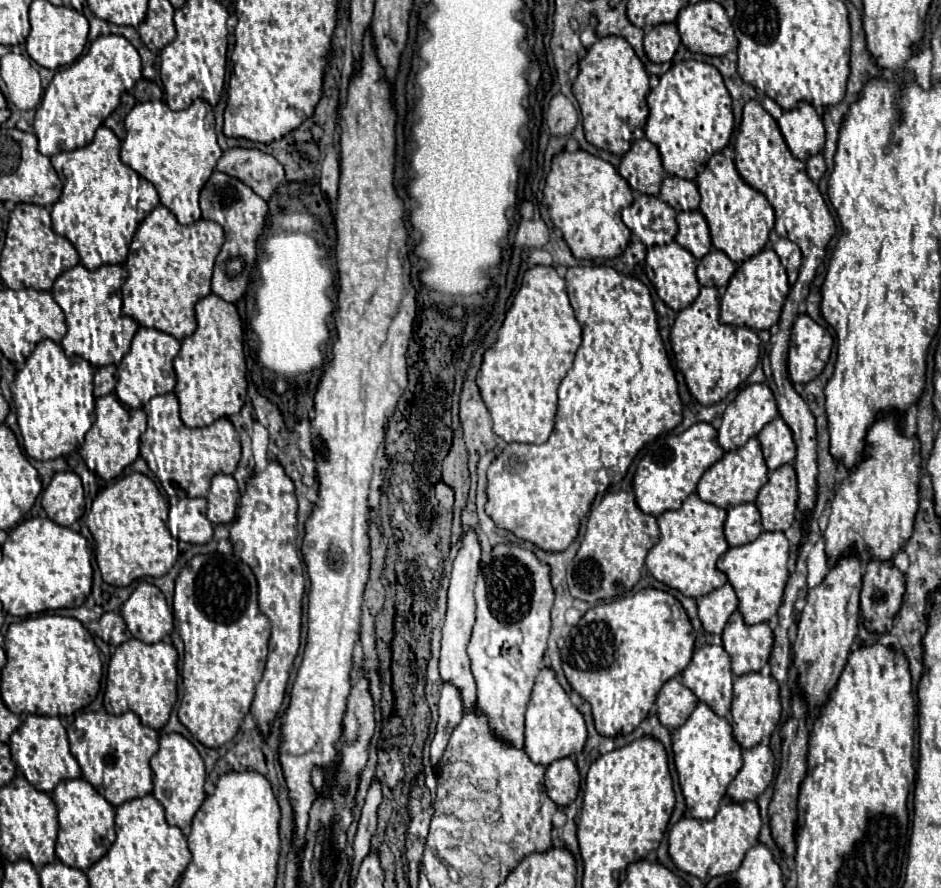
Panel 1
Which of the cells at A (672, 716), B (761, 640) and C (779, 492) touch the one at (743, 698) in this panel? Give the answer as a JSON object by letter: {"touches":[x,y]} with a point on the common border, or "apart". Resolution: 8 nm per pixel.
{"A":"apart","B":{"touches":[746,673]},"C":"apart"}

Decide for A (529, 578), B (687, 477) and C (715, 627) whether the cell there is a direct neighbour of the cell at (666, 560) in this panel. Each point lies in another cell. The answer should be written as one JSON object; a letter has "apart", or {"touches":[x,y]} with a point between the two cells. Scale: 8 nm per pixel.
{"A":"apart","B":{"touches":[675,509]},"C":{"touches":[711,591]}}

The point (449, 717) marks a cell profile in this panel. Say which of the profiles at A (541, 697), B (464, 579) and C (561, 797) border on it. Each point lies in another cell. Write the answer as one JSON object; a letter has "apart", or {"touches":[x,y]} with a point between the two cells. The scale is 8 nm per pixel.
{"A":"apart","B":{"touches":[459,693]},"C":"apart"}

